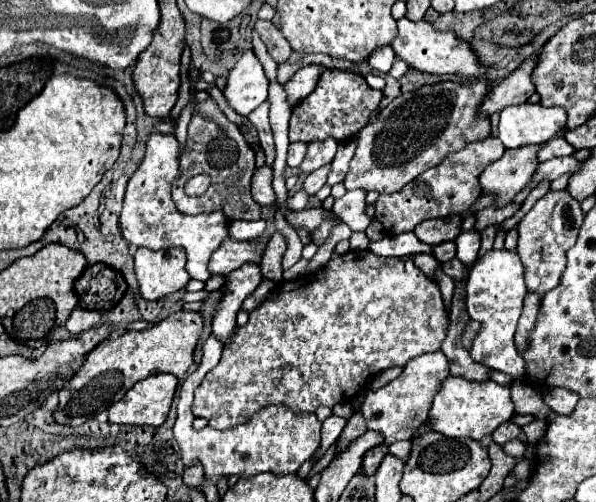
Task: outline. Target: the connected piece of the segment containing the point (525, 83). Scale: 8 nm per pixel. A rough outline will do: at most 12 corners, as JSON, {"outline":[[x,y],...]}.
{"outline":[[529,57],[507,79],[491,87],[479,107],[487,119],[507,105],[525,103],[535,93]]}

